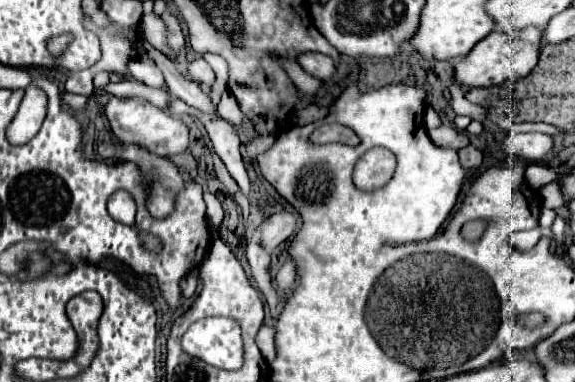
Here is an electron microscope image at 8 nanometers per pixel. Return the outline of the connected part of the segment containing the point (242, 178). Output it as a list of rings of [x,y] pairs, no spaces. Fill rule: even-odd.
[[[215,115],[213,119],[209,119],[207,131],[209,131],[209,137],[211,137],[215,153],[221,157],[221,161],[227,167],[227,171],[237,181],[237,185],[243,191],[243,195],[249,195],[251,183],[249,183],[247,171],[245,171],[245,165],[243,165],[243,159],[241,159],[241,151],[239,151],[241,143],[239,143],[237,135],[233,133],[233,127],[227,125],[221,117]]]

